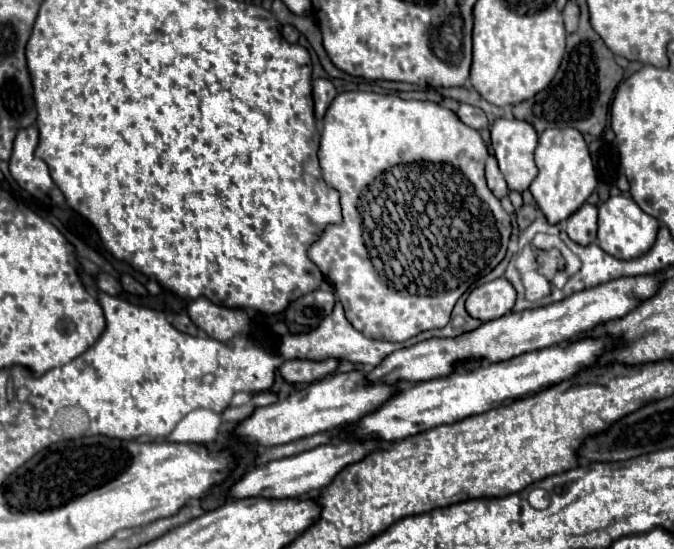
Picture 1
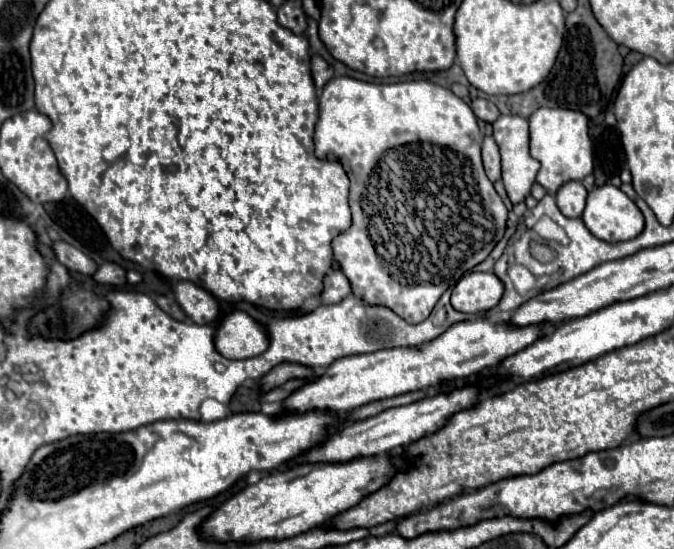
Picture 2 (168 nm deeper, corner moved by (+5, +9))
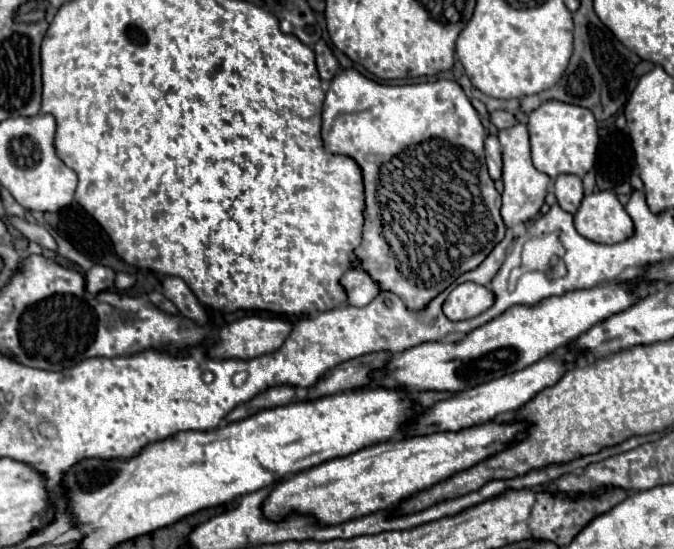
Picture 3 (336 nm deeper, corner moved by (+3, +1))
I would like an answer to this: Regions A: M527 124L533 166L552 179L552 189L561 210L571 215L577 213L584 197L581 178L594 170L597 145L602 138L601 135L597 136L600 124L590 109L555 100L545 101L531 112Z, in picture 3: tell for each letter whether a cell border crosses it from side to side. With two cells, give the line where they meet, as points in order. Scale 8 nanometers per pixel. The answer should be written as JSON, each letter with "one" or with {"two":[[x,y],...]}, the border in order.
{"A":{"two":[[580,178],[566,173],[561,174],[553,183]]}}

